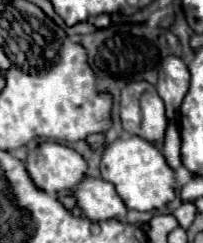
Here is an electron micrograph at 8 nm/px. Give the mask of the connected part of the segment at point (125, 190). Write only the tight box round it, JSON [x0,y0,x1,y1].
[101,136,177,212]

